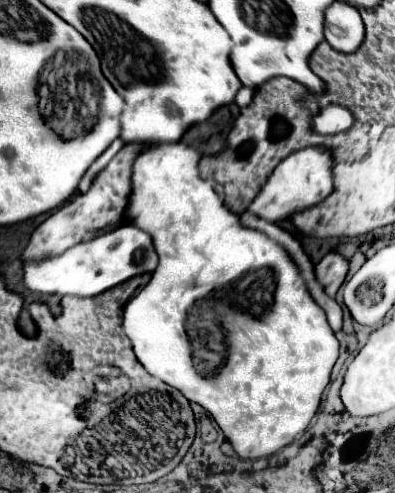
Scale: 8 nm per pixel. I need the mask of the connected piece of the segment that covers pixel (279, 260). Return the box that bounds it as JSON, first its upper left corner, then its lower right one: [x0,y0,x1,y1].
[123,143,341,459]

